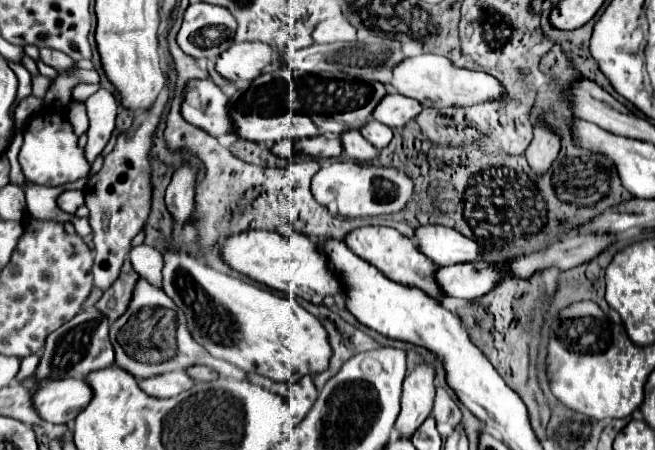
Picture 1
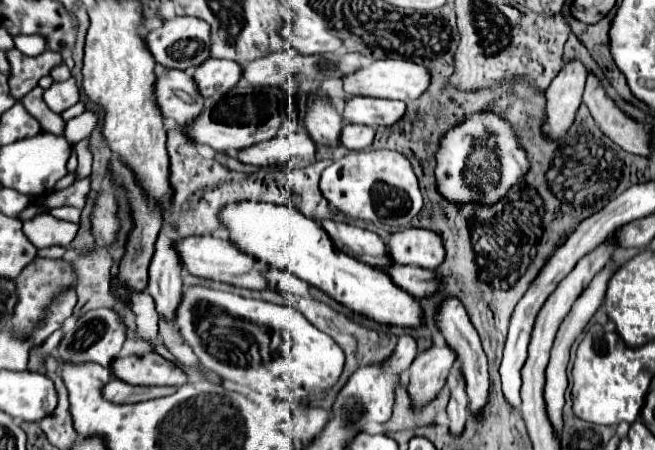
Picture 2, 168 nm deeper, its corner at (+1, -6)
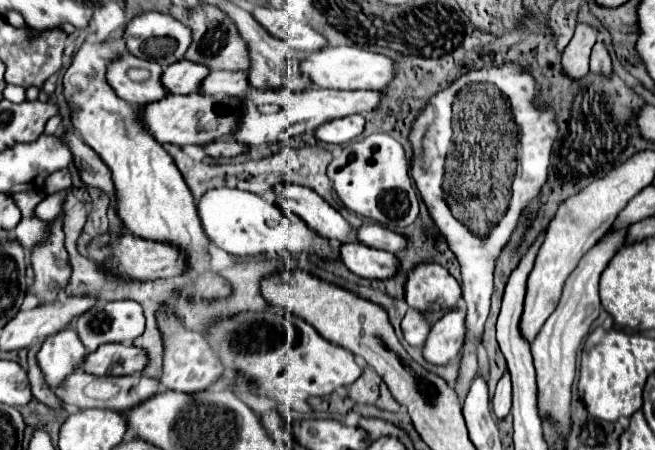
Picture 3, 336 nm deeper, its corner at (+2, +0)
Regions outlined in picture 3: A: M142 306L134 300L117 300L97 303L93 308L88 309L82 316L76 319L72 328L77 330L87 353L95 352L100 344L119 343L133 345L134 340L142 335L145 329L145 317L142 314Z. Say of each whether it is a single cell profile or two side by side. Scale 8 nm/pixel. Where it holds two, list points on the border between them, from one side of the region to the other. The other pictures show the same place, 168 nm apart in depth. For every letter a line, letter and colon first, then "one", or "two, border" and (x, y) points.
A: one

